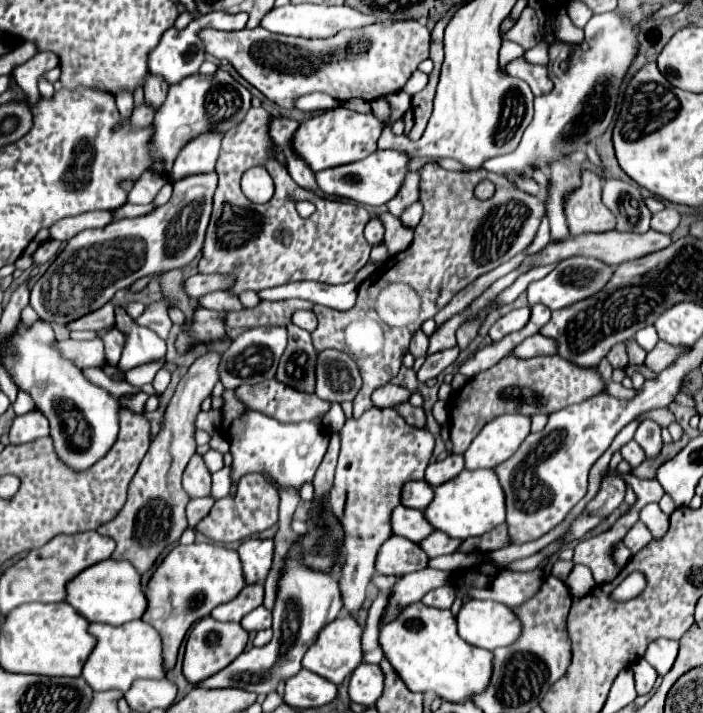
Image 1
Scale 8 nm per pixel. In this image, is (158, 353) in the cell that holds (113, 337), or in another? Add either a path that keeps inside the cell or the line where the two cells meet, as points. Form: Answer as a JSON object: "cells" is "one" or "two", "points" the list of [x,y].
{"cells":"two","points":[[114,326],[117,326],[118,328],[120,328],[121,331],[126,332],[124,351],[122,352],[119,364],[117,365],[117,368],[115,370]]}

